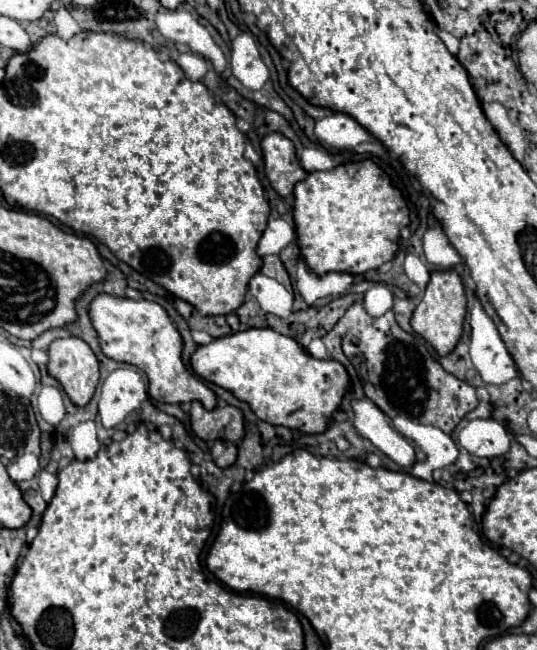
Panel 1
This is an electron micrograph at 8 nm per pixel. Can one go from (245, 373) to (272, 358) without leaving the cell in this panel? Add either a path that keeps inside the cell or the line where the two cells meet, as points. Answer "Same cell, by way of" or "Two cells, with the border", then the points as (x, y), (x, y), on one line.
Same cell, by way of (244, 365), (263, 368)

